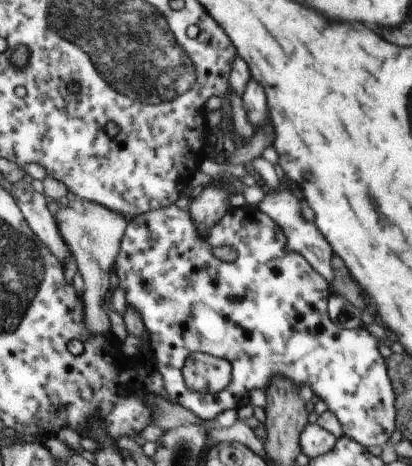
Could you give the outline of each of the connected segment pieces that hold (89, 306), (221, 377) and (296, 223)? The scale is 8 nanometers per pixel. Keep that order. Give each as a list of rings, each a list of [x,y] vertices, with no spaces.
[[[75,197],[68,205],[61,207],[55,215],[60,233],[64,236],[77,268],[83,276],[83,298],[86,304],[86,325],[92,335],[111,333],[111,320],[107,314],[107,294],[111,292],[111,276],[121,252],[124,236],[130,223],[121,213],[106,206]]]
[[[196,353],[185,363],[185,380],[193,391],[219,393],[232,381],[230,360],[207,353]]]
[[[277,190],[264,195],[264,198],[259,202],[259,207],[263,213],[267,213],[272,220],[279,225],[287,235],[289,248],[295,252],[301,253],[319,274],[322,274],[330,284],[331,296],[335,294],[331,285],[334,283],[336,272],[332,265],[334,250],[331,243],[324,236],[322,230],[316,225],[315,221],[307,221],[301,214],[301,206],[305,200],[301,200],[293,194],[291,190]]]

